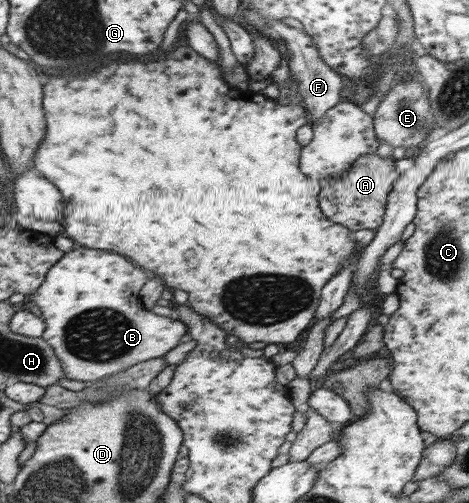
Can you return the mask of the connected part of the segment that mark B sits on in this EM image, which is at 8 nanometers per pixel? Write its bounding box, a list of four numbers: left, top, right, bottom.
[30,247,188,383]

